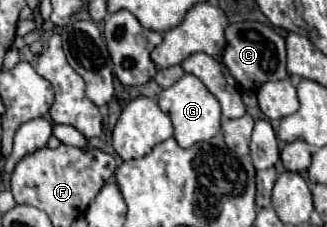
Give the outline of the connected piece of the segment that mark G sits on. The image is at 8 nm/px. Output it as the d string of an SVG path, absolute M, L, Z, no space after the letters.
M185 73L173 87L163 89L157 99L161 111L165 111L173 123L175 139L181 147L191 147L199 141L207 141L215 137L221 129L221 105L217 103L215 95L209 95L209 89L195 77Z

